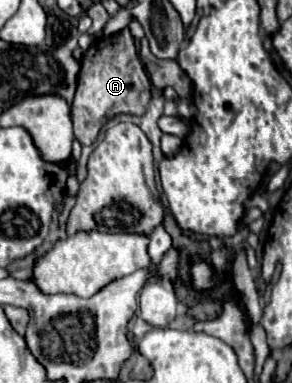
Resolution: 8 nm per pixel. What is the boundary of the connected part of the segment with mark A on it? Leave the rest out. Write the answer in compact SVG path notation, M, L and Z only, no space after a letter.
M125 27L117 35L101 37L93 41L91 47L83 53L79 83L77 83L73 103L71 103L73 129L79 143L93 145L101 127L119 113L143 115L151 99L149 87L151 87L151 81L145 73L145 67L141 63L141 57L139 57L139 51L135 47L135 39L129 27Z

